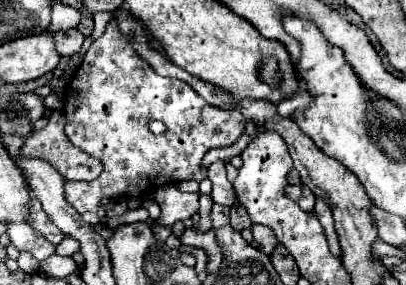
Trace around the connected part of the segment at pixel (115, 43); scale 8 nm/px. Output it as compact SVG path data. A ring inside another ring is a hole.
M109 21L105 33L91 43L83 63L79 65L73 81L65 91L65 101L67 101L65 103L67 139L81 151L101 159L105 167L95 181L89 183L65 181L67 201L79 211L83 221L93 225L97 225L105 215L105 209L101 205L103 199L113 199L113 197L147 199L167 183L179 183L185 179L193 179L193 181L205 179L207 171L201 169L203 155L211 149L233 145L245 133L245 123L247 123L247 119L235 109L219 109L219 107L211 107L209 103L203 103L203 99L199 99L199 95L195 95L195 91L187 87L187 83L157 75L133 51L131 41L127 39L127 35L119 31L115 21ZM153 119L165 123L167 131L163 135L153 135L149 131L149 123Z

